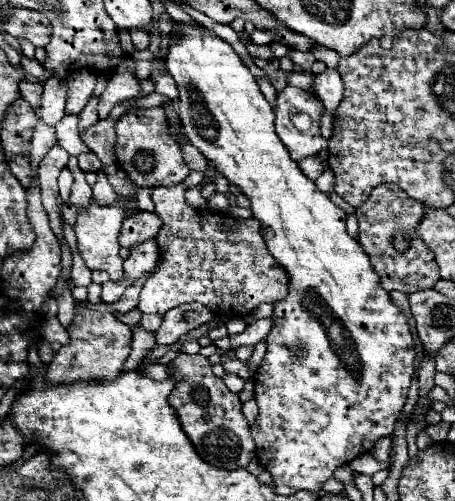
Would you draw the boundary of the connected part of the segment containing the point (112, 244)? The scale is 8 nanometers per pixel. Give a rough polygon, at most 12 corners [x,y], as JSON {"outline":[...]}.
{"outline":[[126,198],[104,206],[92,200],[74,232],[90,270],[124,280],[118,254]]}

